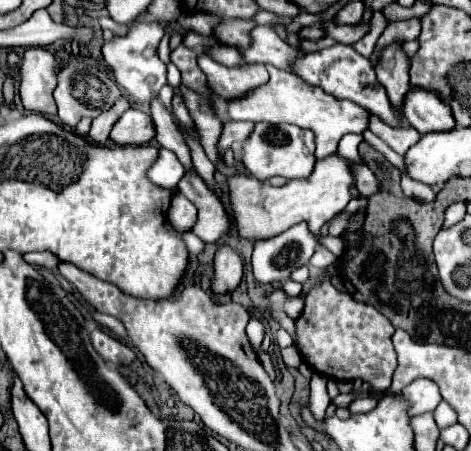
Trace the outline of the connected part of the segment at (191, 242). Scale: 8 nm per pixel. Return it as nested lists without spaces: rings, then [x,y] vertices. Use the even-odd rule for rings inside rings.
[[[186,232],[181,234],[181,238],[183,239],[186,247],[189,252],[197,255],[199,251],[202,251],[205,247],[205,243],[201,241],[193,232]]]

